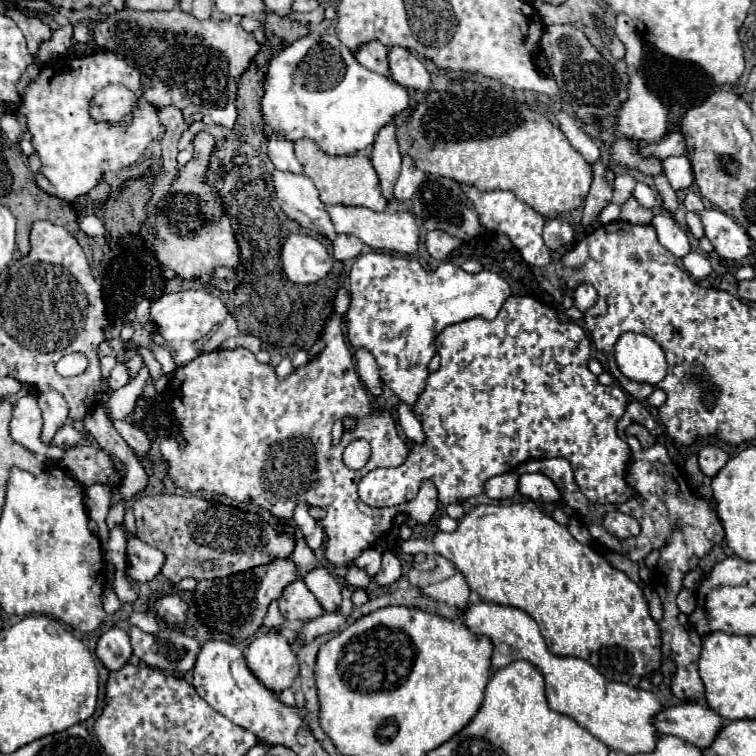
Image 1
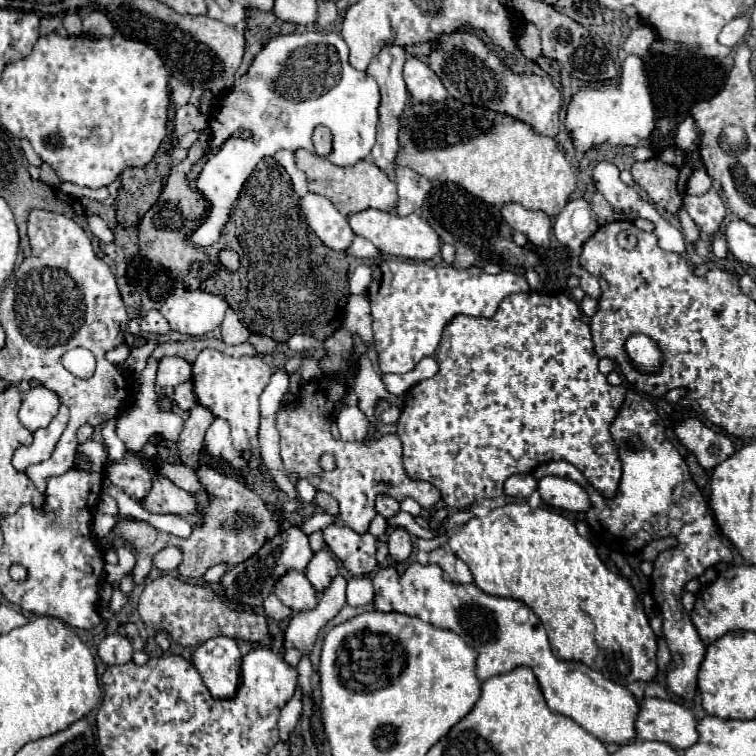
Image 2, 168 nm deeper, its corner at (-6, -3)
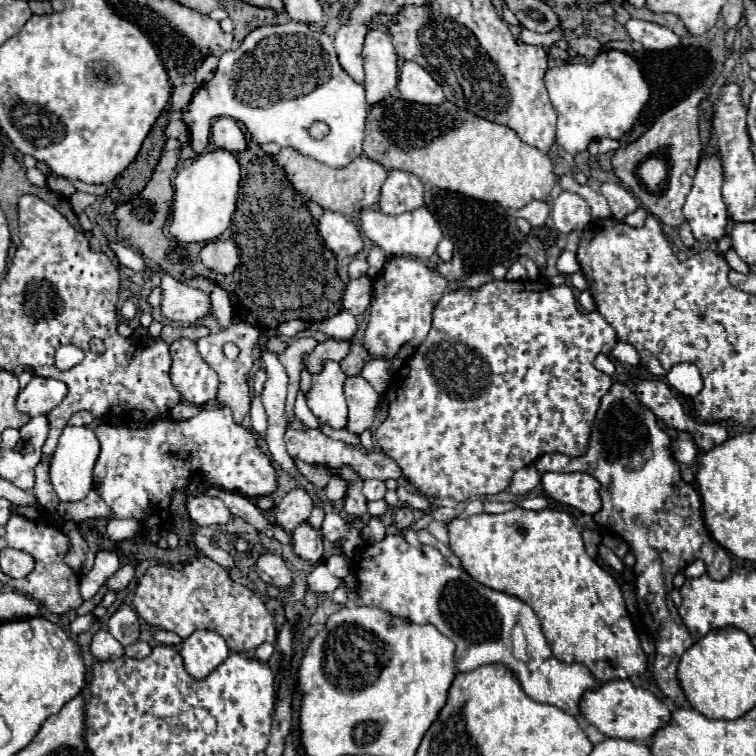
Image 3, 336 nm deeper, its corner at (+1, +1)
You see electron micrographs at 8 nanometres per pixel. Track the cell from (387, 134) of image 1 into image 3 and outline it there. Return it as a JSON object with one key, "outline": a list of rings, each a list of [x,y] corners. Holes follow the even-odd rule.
{"outline":[[[372,29],[366,35],[362,57],[366,71],[366,101],[368,105],[376,105],[398,85],[398,55],[388,35],[380,29]]]}

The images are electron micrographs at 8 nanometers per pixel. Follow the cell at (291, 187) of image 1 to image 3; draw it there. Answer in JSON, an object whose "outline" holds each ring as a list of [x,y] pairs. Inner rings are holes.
{"outline":[[[324,209],[324,213],[318,219],[318,231],[326,247],[340,257],[354,257],[364,247],[358,227],[352,221],[348,221],[342,213]]]}

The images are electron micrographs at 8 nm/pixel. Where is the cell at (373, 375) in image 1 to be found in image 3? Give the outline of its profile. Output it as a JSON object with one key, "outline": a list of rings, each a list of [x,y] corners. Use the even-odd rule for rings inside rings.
{"outline":[[[364,275],[346,285],[342,297],[342,309],[352,315],[362,315],[370,307],[370,299],[372,299],[372,279]]]}

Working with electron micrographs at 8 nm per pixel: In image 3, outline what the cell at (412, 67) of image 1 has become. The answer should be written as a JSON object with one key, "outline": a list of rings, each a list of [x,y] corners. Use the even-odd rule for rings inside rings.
{"outline":[[[404,61],[400,67],[398,91],[402,99],[422,103],[422,105],[440,105],[444,101],[442,87],[430,77],[430,73],[414,61]]]}

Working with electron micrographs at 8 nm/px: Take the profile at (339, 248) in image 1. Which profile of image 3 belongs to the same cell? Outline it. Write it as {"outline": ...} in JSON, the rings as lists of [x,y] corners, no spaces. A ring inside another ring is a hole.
{"outline":[[[374,245],[374,247],[368,251],[368,257],[366,257],[366,259],[368,259],[368,265],[370,265],[370,269],[368,269],[368,275],[370,275],[370,277],[376,277],[376,275],[384,269],[384,263],[388,261],[384,249],[378,247],[378,245]]]}

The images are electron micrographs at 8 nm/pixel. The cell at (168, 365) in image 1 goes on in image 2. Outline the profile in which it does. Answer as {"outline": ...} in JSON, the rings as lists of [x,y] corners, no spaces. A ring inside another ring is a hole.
{"outline":[[[157,309],[147,311],[147,315],[139,323],[141,323],[141,331],[143,333],[151,333],[151,335],[157,335],[157,337],[169,331],[167,319],[163,319],[163,315]]]}

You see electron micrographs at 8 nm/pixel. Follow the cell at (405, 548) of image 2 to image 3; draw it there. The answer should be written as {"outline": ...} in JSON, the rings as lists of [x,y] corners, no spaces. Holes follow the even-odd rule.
{"outline":[[[400,507],[394,515],[394,527],[398,531],[408,529],[412,525],[412,521],[414,521],[414,515],[412,515],[412,509],[408,509],[408,507]]]}

